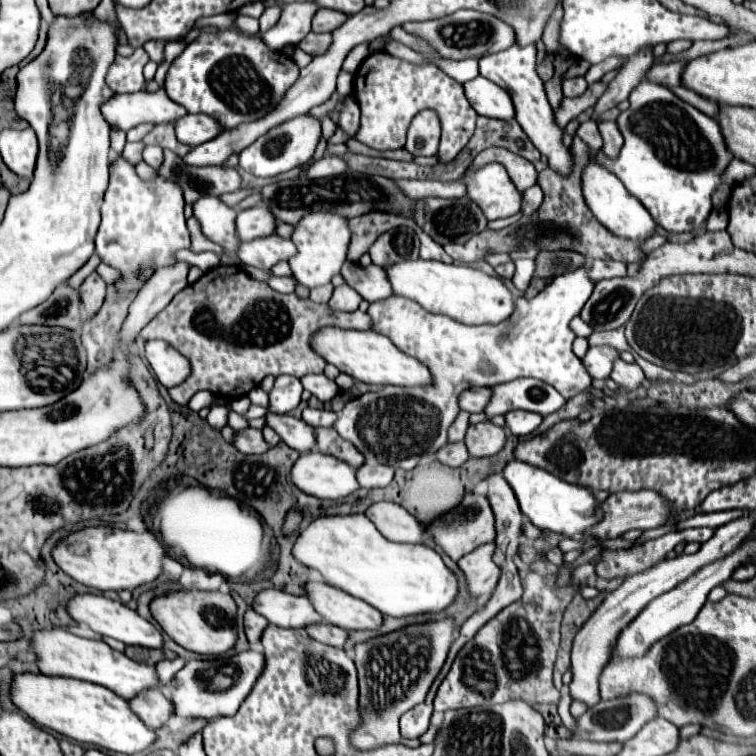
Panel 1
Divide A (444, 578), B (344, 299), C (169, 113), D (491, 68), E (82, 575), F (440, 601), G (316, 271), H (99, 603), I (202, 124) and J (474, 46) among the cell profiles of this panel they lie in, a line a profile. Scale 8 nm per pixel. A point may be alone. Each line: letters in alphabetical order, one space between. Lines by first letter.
A F
B
C
D
E
G
H
I
J

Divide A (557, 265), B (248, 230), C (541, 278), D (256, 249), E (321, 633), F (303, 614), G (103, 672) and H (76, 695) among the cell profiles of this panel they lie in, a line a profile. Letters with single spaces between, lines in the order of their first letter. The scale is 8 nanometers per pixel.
A C
B
D
E
F
G
H

